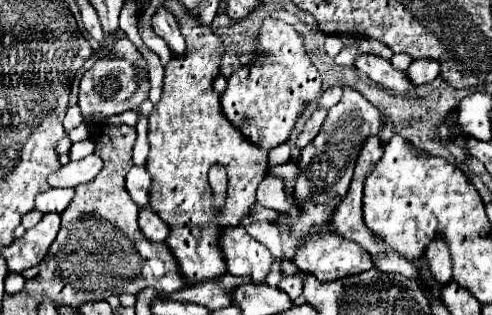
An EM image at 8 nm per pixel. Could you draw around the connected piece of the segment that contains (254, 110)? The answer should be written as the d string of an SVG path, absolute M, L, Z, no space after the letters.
M265 19L257 43L261 55L257 55L253 65L235 71L227 79L227 89L221 95L221 109L227 121L231 121L247 141L269 151L287 141L303 107L321 93L321 77L303 49L301 35L297 35L291 25Z

